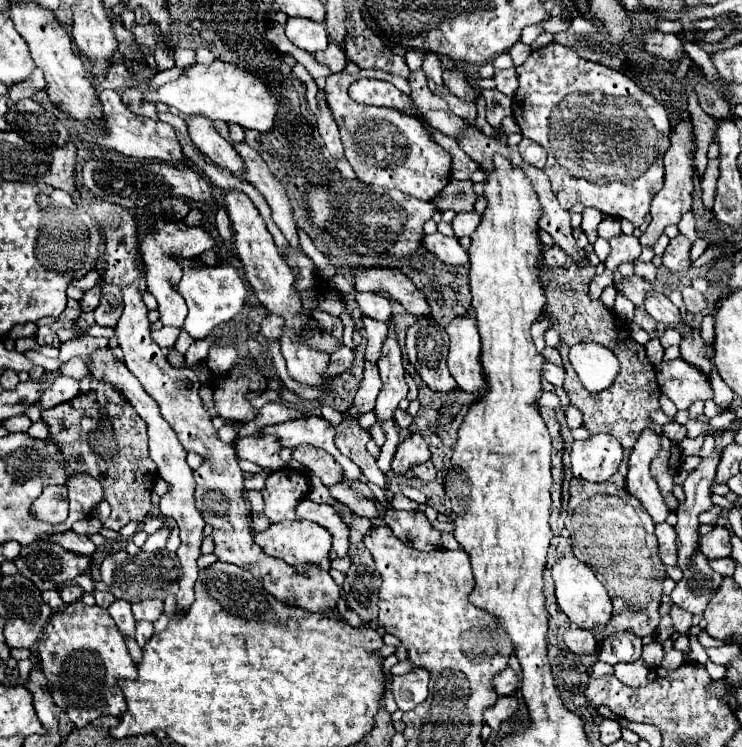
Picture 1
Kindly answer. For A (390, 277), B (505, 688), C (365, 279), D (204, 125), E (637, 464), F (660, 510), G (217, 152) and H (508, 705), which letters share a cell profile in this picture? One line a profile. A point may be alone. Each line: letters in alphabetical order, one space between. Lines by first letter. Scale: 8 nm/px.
A C
B
D G
E F
H

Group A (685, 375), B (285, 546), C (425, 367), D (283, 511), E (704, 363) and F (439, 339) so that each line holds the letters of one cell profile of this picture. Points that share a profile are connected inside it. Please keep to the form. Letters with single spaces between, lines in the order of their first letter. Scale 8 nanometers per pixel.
A
B
C F
D
E

